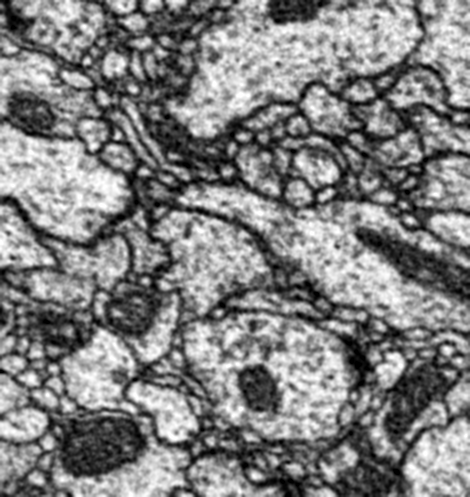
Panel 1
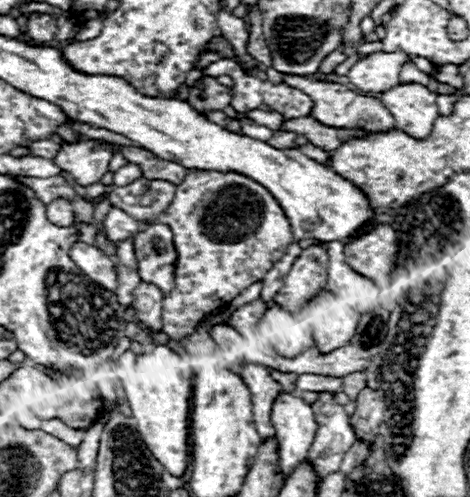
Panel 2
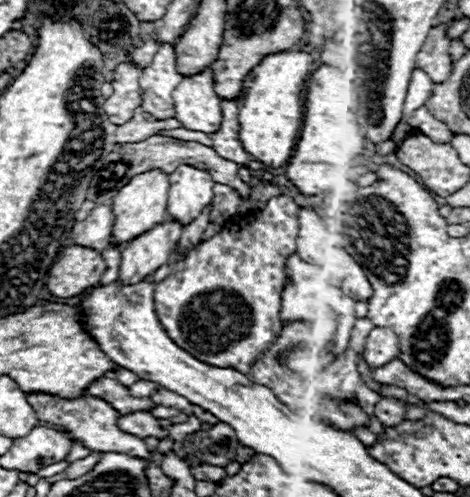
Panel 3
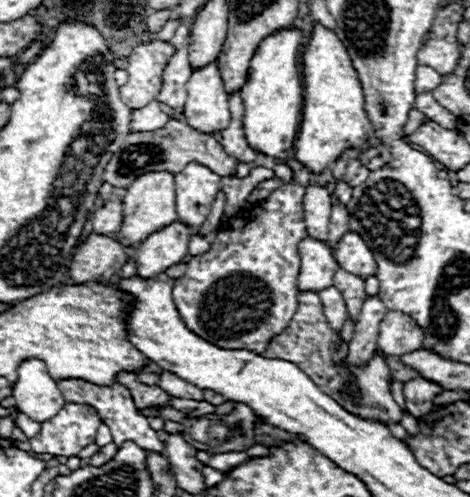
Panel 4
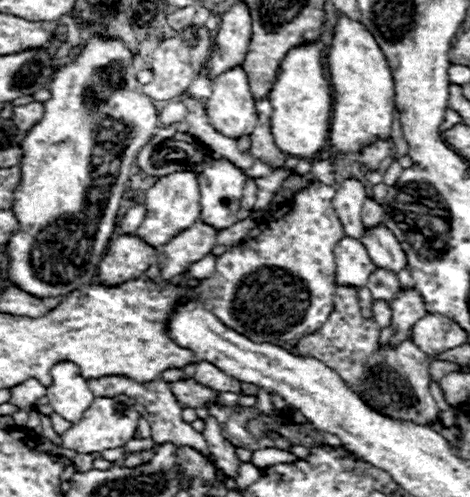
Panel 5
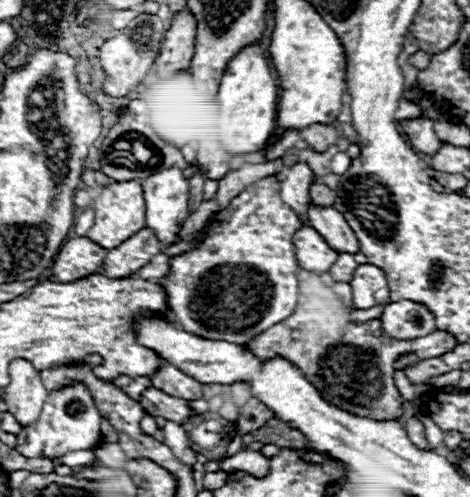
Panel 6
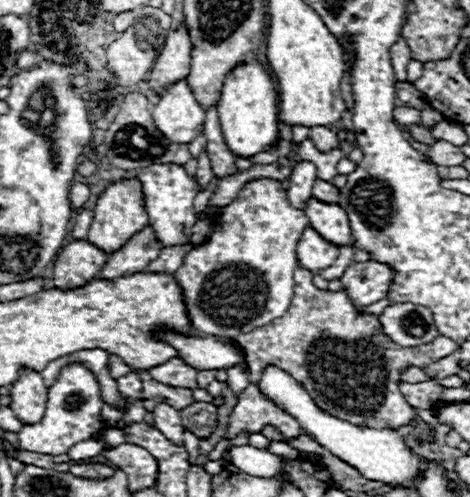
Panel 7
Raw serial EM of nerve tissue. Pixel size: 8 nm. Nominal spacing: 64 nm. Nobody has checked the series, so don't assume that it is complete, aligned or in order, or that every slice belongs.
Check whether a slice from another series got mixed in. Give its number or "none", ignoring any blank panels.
1

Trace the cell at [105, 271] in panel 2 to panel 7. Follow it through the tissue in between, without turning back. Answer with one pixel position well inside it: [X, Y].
[329, 219]

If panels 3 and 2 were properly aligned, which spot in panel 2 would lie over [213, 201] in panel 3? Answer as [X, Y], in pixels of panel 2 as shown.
[254, 323]

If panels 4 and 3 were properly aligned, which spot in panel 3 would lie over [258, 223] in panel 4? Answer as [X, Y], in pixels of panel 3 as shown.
[250, 232]

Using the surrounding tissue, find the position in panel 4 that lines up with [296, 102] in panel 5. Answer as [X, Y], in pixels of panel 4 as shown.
[266, 102]

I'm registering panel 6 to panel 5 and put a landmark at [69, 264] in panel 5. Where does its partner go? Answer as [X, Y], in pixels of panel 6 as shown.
[23, 258]

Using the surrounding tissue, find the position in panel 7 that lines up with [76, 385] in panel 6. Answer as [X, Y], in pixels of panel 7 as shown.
[76, 382]

